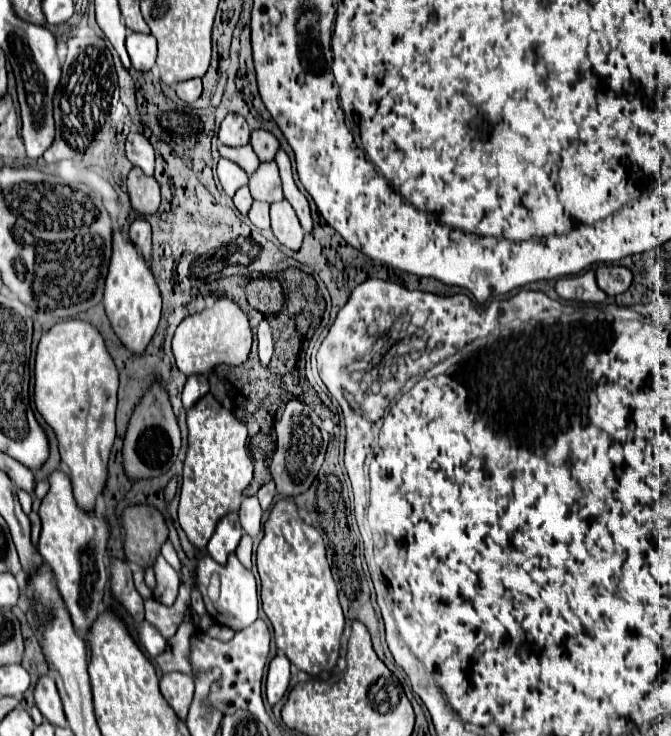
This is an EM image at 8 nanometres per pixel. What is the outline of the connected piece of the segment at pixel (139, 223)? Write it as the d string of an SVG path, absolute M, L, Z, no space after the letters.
M138 218L138 220L132 222L132 226L130 226L130 238L132 238L132 242L136 244L136 248L144 254L146 260L148 260L148 256L150 256L150 248L152 248L152 240L150 240L150 236L152 236L150 224L148 224L144 218Z

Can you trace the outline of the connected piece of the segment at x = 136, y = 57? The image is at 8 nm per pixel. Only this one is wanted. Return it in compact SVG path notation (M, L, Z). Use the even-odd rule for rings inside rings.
M130 32L126 36L126 48L132 60L132 66L140 72L148 72L156 62L156 38L152 34Z

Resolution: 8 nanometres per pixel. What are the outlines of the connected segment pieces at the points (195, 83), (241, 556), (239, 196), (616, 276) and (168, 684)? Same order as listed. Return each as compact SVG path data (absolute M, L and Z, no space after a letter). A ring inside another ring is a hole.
M192 78L188 82L178 82L176 84L176 94L178 94L180 100L184 100L188 104L196 102L200 98L200 94L202 94L202 82L200 82L200 78Z
M244 534L242 536L242 540L240 540L240 544L238 544L238 548L236 548L236 556L238 556L238 560L246 566L246 568L250 568L250 556L252 556L252 538L248 536L248 534Z
M240 188L240 190L236 192L236 196L234 196L234 204L236 204L236 208L238 208L242 214L246 214L250 202L252 202L252 198L248 196L248 188Z
M600 264L596 268L596 280L598 280L598 286L608 296L616 296L616 294L622 294L630 288L632 272L624 266L618 266L618 264Z
M182 672L164 674L160 680L160 692L162 692L164 700L172 706L176 716L180 720L186 720L188 706L192 704L192 694L194 694L192 676L182 674Z

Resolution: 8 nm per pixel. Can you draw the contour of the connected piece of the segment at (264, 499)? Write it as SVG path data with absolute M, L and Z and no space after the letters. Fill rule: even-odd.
M266 482L266 484L262 484L256 496L258 496L258 500L260 500L260 506L262 506L262 510L268 510L268 506L272 504L272 500L274 500L274 496L276 496L274 482Z

